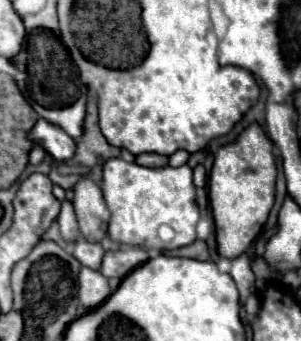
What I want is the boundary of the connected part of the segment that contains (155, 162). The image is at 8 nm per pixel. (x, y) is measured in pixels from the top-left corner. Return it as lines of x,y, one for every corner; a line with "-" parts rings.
144,153
136,157
136,163
142,167
150,167
150,169
160,169
168,165
168,157
164,155
156,155
156,153

